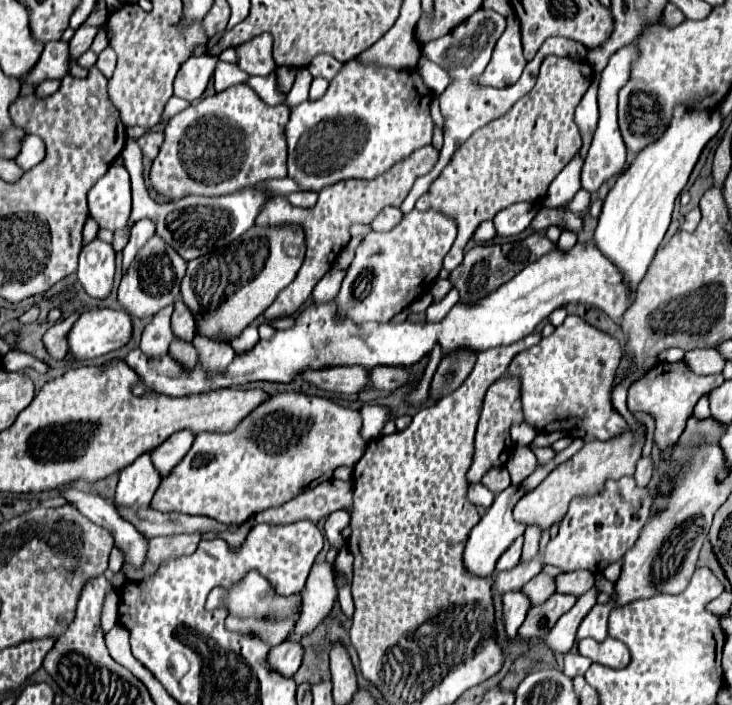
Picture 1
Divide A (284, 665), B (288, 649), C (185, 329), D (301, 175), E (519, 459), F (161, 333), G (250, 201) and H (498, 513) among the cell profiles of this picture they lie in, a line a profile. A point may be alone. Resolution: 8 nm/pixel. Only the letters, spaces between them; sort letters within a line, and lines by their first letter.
A B
C
D
E
F
G
H

